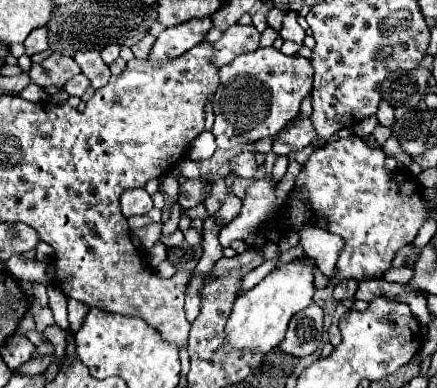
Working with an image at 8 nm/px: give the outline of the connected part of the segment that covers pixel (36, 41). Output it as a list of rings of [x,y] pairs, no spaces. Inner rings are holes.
[[[43,27],[43,29],[31,31],[23,45],[25,45],[25,55],[29,55],[29,57],[39,53],[39,51],[45,51],[49,47],[49,43],[47,43],[47,29]]]

